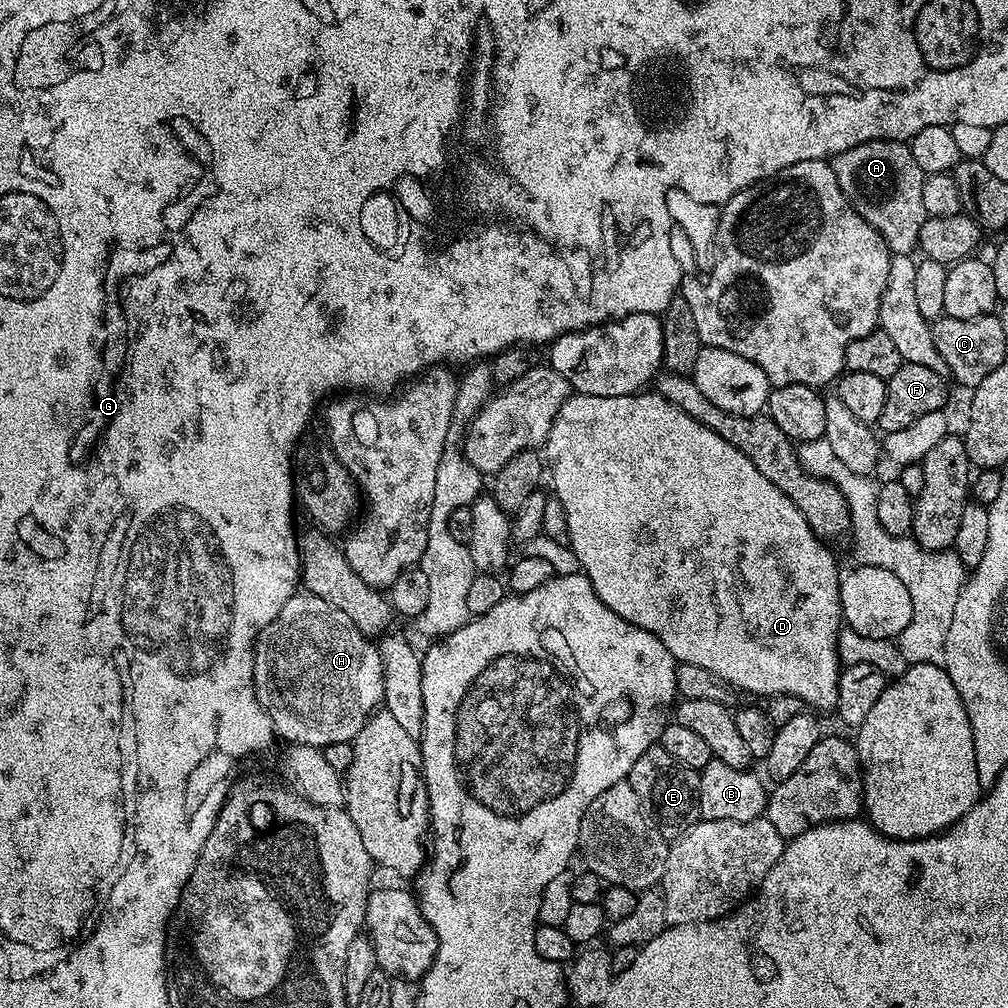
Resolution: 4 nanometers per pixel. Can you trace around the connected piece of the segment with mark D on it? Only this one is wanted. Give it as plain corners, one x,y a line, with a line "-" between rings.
641,390
630,396
615,396
614,398
581,396
579,394
569,395
568,401
564,403
562,410
558,410
558,414
550,426
550,434
546,443
543,445
542,452
546,457
547,475
549,477
552,475
552,488
556,491
554,493
554,499
561,503
562,510
565,511
566,529
569,530
568,546
577,555
577,560
580,563
579,571
587,576
589,582
594,586
598,598
602,598
602,602
606,606
610,606
610,610
614,610
614,614
618,614
618,618
622,618
626,622
630,622
634,626
638,626
642,630
654,634
660,639
662,646
666,646
666,650
670,650
672,657
679,663
702,666
702,670
710,670
710,674
722,678
726,683
731,684
733,689
740,691
741,688
744,692
753,692
754,695
762,696
762,698
769,698
776,695
794,695
809,709
835,709
836,703
838,702
838,682
840,681
842,671
840,655
836,649
838,634
842,627
842,613
840,611
840,578
842,568
836,565
836,556
828,549
831,547
825,541
821,540
816,535
816,531
806,522
802,510
798,510
798,506
794,506
792,499
786,494
782,494
782,490
778,490
778,486
774,486
774,482
770,482
770,478
766,478
766,474
762,474
758,470
758,466
754,466
754,462
750,462
750,458
746,458
746,454
742,454
742,450
730,446
730,442
726,442
726,438
714,434
714,430
710,430
702,422
690,418
690,414
686,414
686,410
674,406
674,402
670,402
665,396
659,395
652,390

